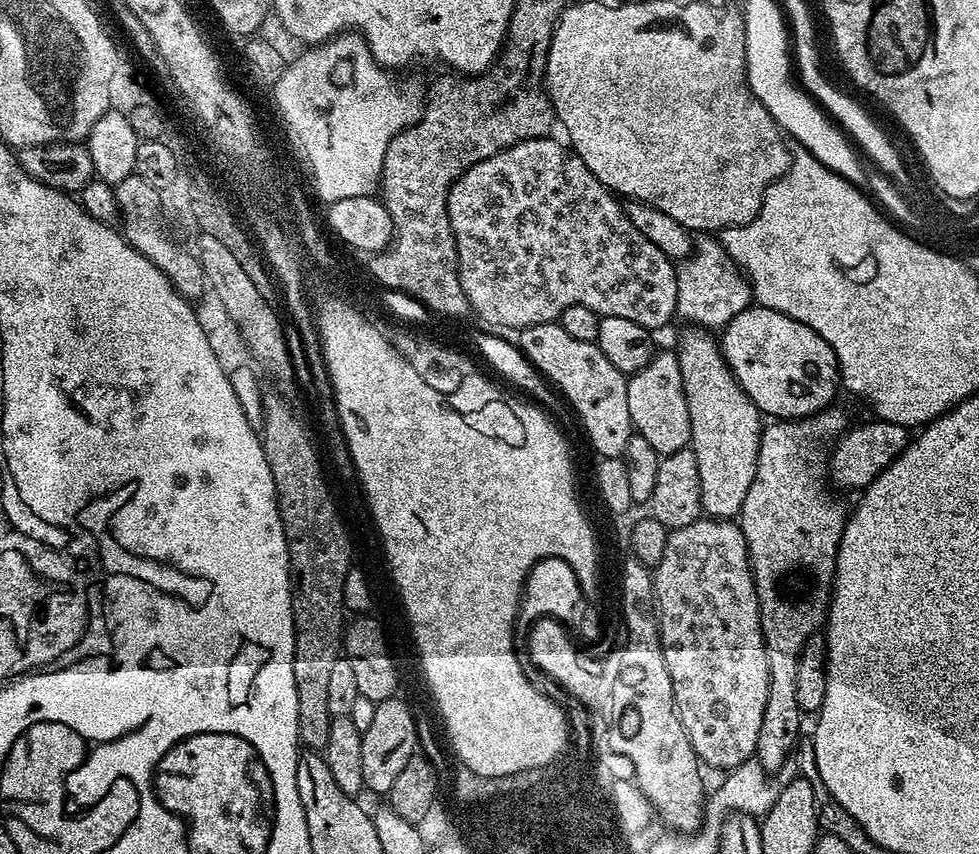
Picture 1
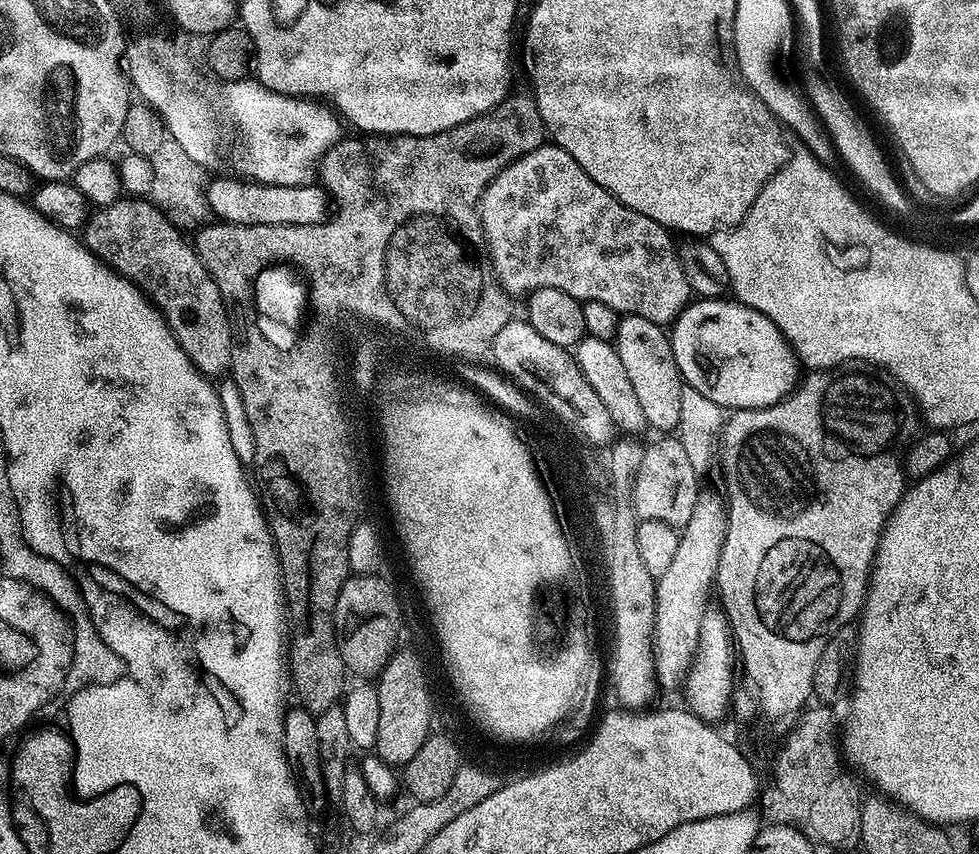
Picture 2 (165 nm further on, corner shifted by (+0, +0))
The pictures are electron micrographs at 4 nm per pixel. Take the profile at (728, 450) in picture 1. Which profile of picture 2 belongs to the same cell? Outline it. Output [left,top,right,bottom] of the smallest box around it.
[652,490,728,688]

